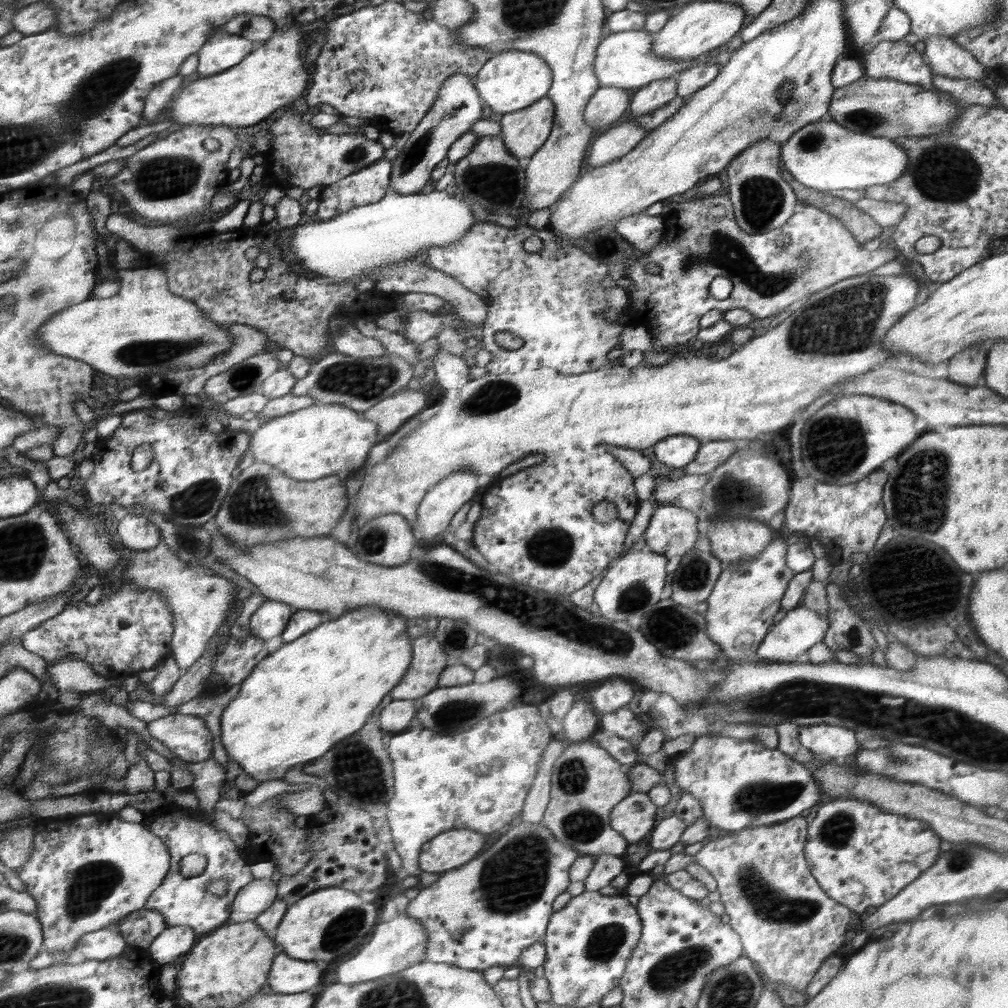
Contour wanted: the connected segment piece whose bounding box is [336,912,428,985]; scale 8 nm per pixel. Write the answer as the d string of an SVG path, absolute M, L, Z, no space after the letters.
M406 912L398 913L388 922L381 921L372 936L374 938L370 938L350 960L346 960L346 964L342 962L336 968L338 982L356 985L356 982L376 981L424 961L427 952L427 929L419 920L406 915Z

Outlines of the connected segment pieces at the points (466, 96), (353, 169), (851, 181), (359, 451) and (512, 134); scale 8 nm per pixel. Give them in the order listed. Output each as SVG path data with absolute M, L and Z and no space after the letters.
M457 72L444 82L444 94L440 94L440 102L436 102L436 110L420 121L418 128L409 133L399 154L394 158L395 169L391 174L392 190L400 194L416 194L422 192L430 174L437 168L439 162L447 159L451 146L470 131L470 127L482 116L483 99L476 90L471 76Z
M286 111L270 127L272 147L266 156L264 180L268 178L272 186L280 188L301 188L308 190L315 185L331 185L350 177L367 166L382 159L384 146L379 140L368 140L360 131L355 133L332 134L320 131L321 128L302 123L294 111Z
M823 119L804 126L794 136L783 142L780 161L782 168L790 171L790 174L800 184L816 188L816 190L834 191L843 188L866 189L870 185L883 185L899 180L906 173L907 166L910 164L907 154L908 152L892 139L869 134L856 134L855 131L840 126L840 123L831 119Z
M312 404L292 412L291 414L267 419L256 432L250 435L249 450L253 454L256 462L265 462L270 466L276 467L278 470L288 474L290 478L296 480L318 480L324 476L336 474L342 468L360 468L366 462L368 450L377 444L376 434L379 426L370 419L362 418L359 411L352 410L351 407L342 404Z
M541 98L526 109L503 114L500 120L505 148L516 159L531 158L547 142L555 124L555 103Z

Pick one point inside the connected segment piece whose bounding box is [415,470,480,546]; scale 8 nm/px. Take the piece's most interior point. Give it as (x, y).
(443, 501)

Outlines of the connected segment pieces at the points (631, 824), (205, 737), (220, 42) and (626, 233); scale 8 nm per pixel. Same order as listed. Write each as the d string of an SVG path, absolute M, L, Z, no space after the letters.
M632 792L611 812L611 826L628 843L637 843L654 828L656 806L648 793Z
M171 714L151 722L149 732L184 761L199 763L213 758L216 738L203 718Z
M224 29L218 31L199 52L199 74L211 77L235 68L254 52L254 46L252 39L230 34Z
M640 213L615 223L615 230L634 248L648 252L657 246L664 236L664 217Z

